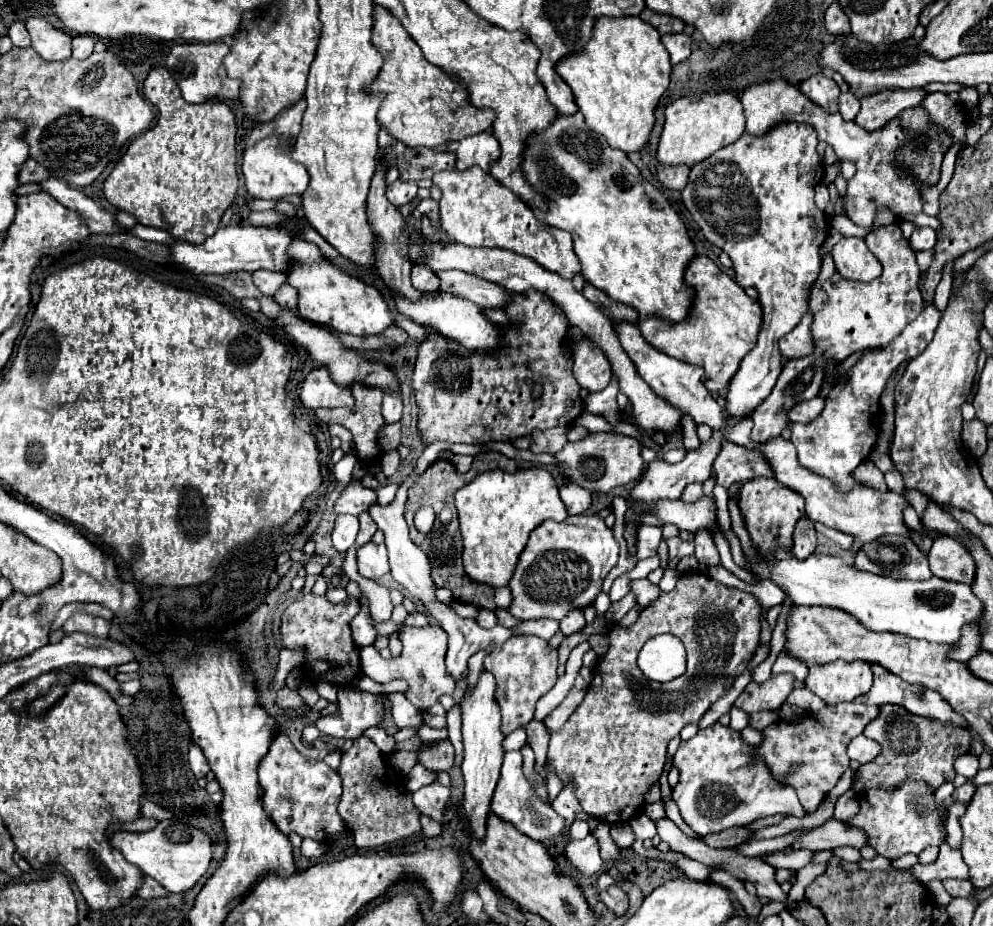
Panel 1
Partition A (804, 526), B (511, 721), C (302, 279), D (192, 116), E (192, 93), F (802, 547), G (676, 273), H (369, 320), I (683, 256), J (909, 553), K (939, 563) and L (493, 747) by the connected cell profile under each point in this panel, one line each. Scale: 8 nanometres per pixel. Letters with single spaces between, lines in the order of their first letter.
A F
B
C H
D
E
G I
J
K
L

